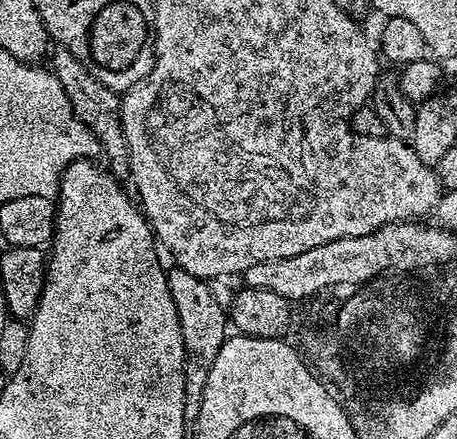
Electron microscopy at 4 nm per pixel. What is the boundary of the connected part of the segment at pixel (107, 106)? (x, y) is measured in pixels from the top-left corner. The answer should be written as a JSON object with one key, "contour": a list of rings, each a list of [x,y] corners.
{"contour":[[[61,48],[55,51],[55,54],[53,51],[49,55],[48,62],[51,62],[49,65],[52,67],[52,73],[60,80],[66,98],[72,104],[72,112],[76,112],[76,116],[96,136],[101,153],[106,153],[106,158],[110,161],[109,173],[119,180],[125,179],[130,172],[130,157],[122,132],[119,95],[100,84],[100,80],[96,80],[96,76],[92,76],[92,72],[88,72],[88,68],[84,68],[84,64],[80,64],[80,60],[72,56],[72,52]]]}

